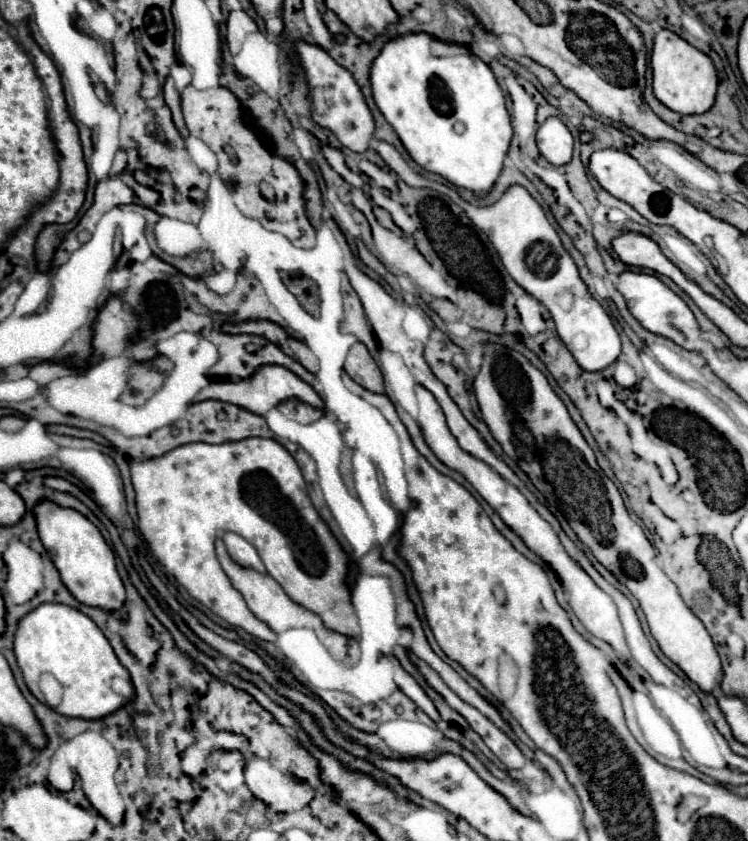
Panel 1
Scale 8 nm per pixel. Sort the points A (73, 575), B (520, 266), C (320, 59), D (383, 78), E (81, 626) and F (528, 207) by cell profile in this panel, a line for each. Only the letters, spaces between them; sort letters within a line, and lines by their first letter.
A
B F
C
D
E

